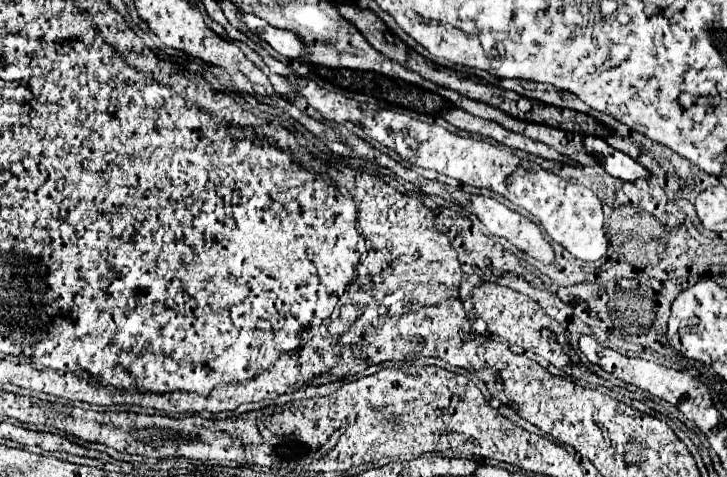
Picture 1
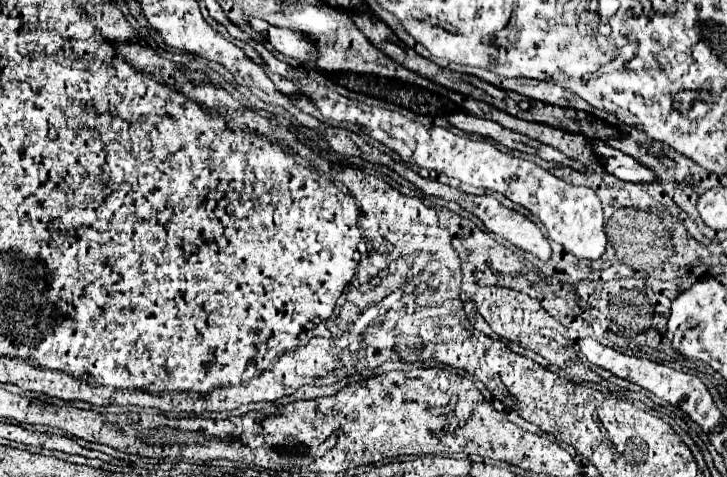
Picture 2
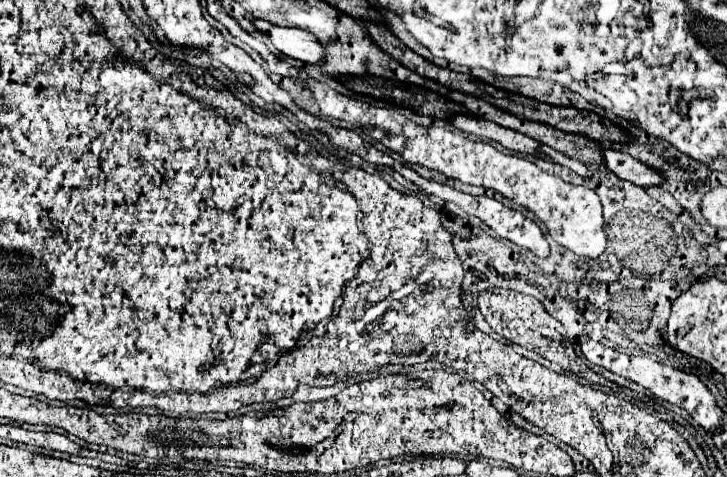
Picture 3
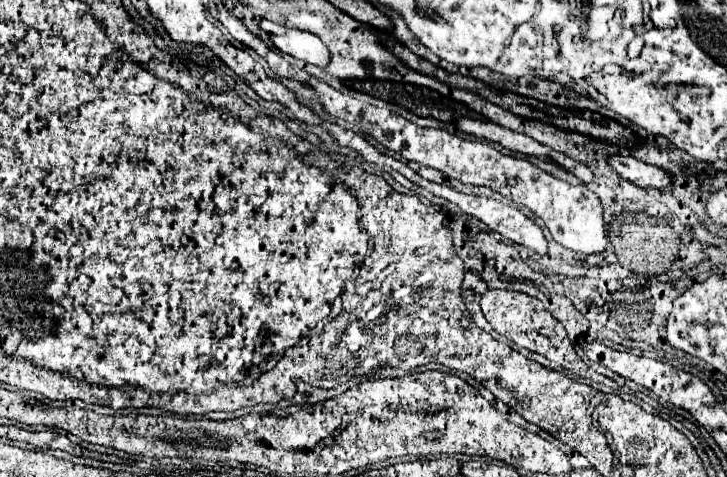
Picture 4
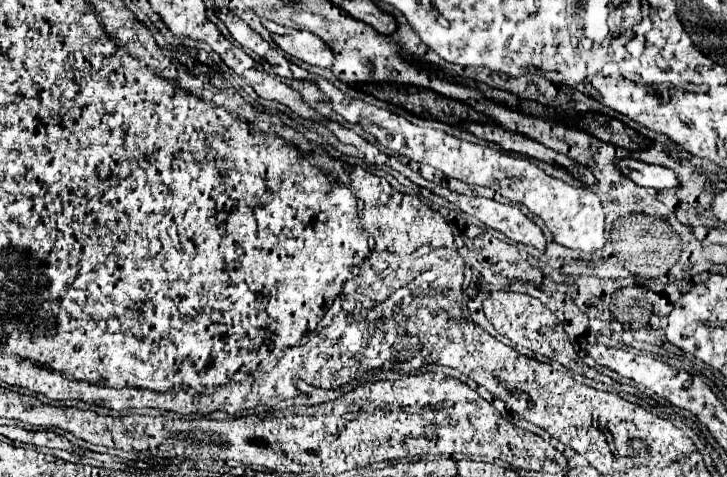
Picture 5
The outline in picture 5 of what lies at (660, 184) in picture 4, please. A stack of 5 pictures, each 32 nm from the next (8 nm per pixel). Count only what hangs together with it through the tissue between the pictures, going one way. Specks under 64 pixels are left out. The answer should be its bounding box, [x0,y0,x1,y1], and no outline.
[618,160,680,190]

